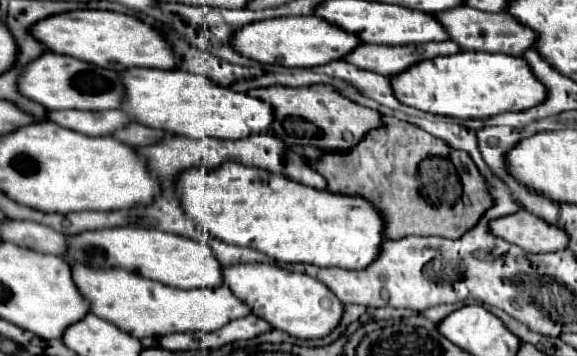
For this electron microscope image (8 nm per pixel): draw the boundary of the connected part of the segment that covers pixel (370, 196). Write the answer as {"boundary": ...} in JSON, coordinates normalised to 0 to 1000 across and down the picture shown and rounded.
{"boundary":[[[662,329],[662,357],[638,368],[617,413],[600,430],[558,435],[544,469],[568,508],[568,537],[631,553],[662,598],[666,671],[704,660],[794,671],[853,576],[846,525],[811,430],[804,447],[783,441],[783,413],[766,390],[686,329]]]}

